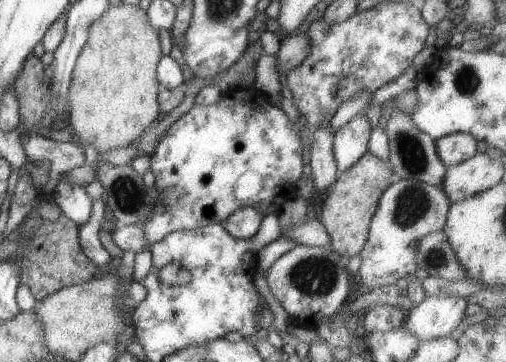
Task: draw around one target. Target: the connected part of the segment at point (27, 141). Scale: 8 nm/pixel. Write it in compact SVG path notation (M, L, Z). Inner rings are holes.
M19 133L18 141L30 161L45 159L49 162L48 176L53 182L63 172L84 164L84 155L78 142L54 141L40 135Z

